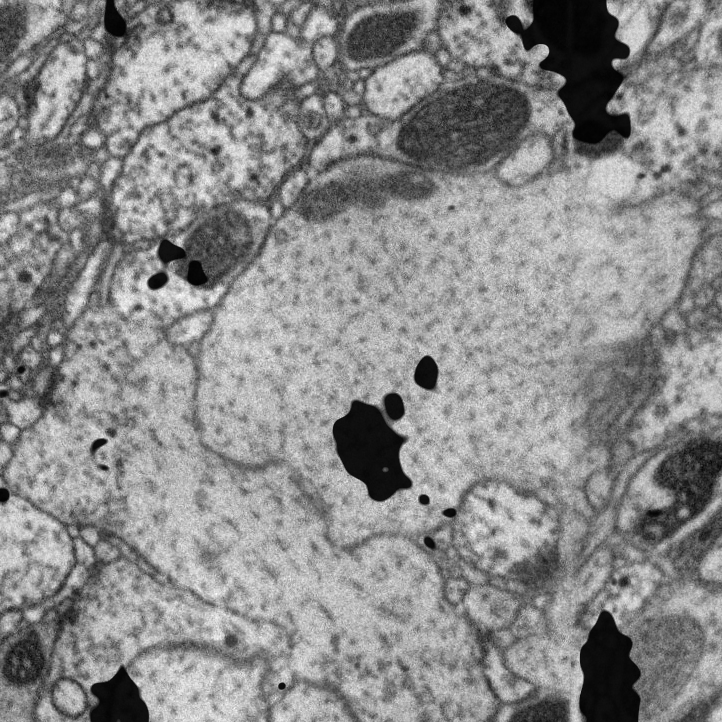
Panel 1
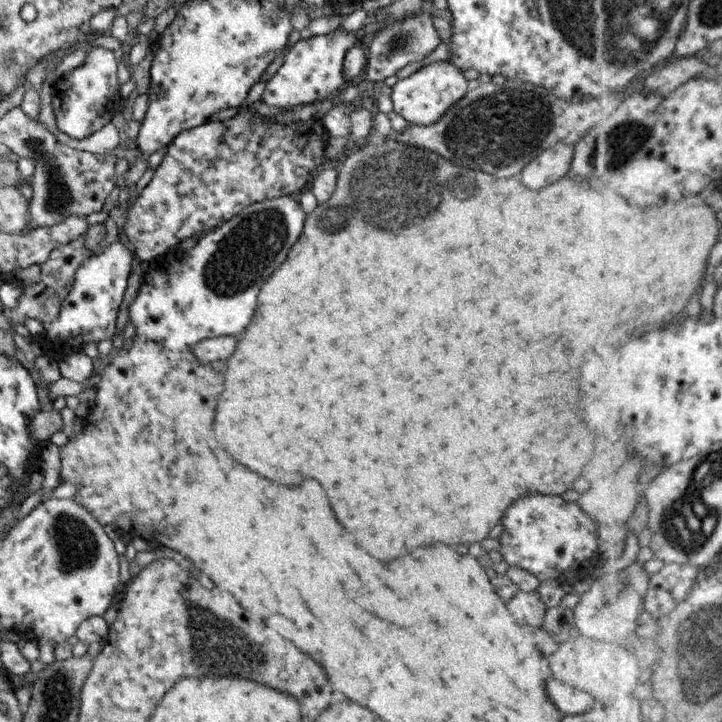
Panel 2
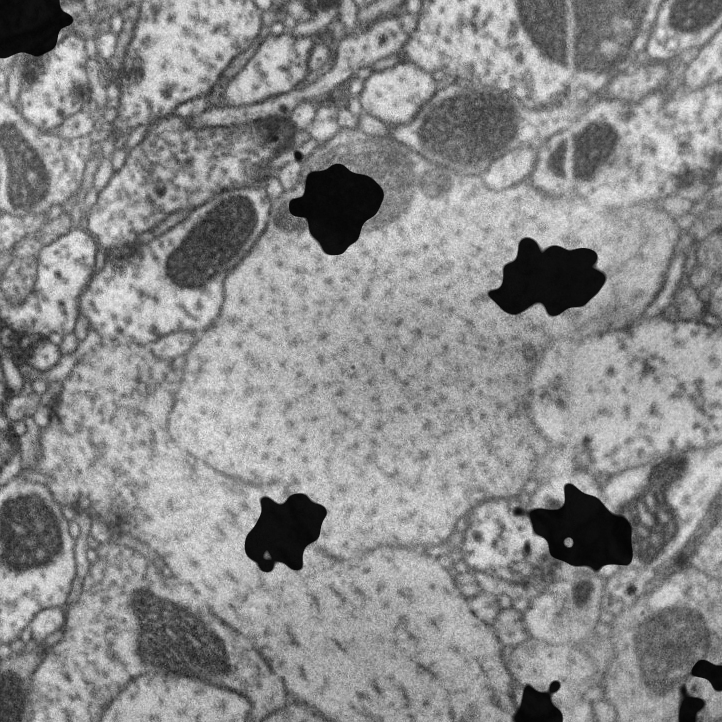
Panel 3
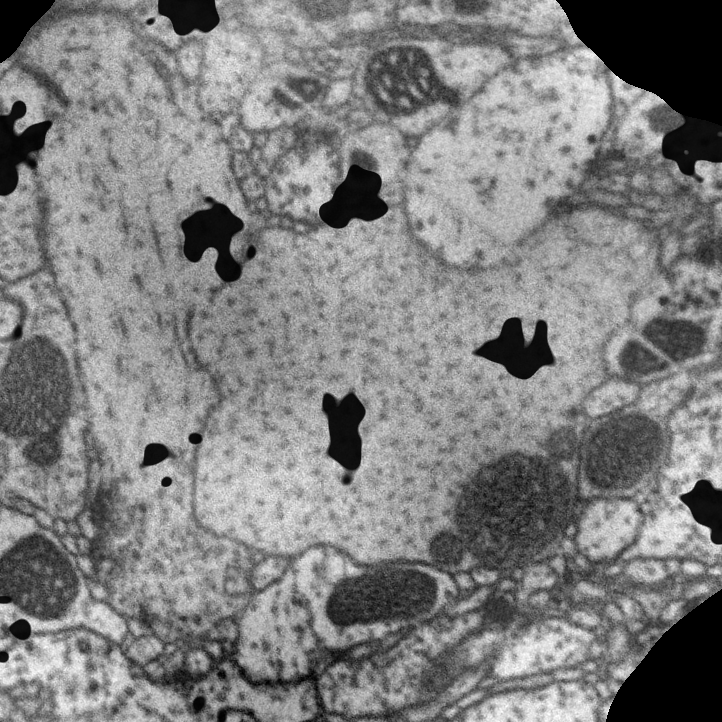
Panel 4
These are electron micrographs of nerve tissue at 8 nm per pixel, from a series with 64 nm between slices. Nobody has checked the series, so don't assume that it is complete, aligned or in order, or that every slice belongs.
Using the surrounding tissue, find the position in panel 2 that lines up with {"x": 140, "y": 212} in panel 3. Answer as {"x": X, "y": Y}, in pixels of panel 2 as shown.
{"x": 173, "y": 222}

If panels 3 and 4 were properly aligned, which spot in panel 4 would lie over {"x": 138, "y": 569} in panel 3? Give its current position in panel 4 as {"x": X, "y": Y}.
{"x": 72, "y": 468}

